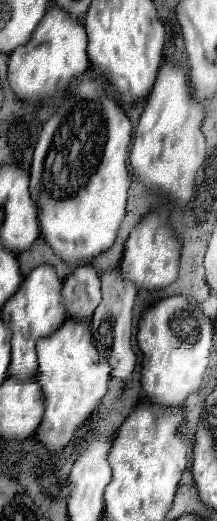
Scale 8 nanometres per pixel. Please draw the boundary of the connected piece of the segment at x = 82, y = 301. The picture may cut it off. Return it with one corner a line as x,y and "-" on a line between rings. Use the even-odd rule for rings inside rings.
79,266
63,282
63,304
73,320
91,320
101,302
101,280
93,266

